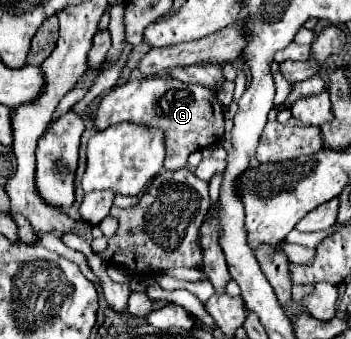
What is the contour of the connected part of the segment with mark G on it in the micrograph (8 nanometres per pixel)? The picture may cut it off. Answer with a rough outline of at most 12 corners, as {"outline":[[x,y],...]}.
{"outline":[[171,75],[103,95],[95,129],[165,131],[165,169],[223,137],[213,89]]}

